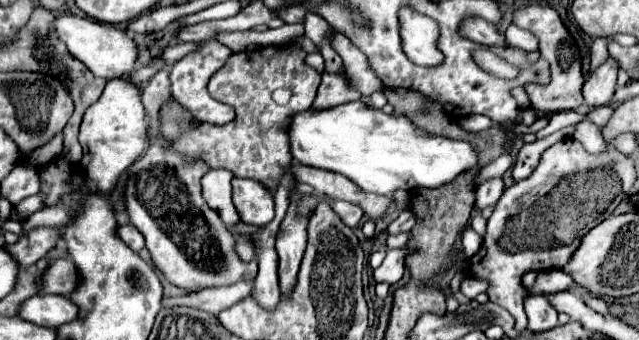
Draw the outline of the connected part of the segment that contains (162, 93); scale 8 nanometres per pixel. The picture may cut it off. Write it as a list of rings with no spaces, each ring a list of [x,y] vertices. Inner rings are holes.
[[[158,71],[152,81],[146,85],[142,93],[142,103],[146,107],[146,113],[150,117],[150,145],[146,153],[130,167],[128,173],[128,183],[126,183],[126,207],[132,225],[136,225],[144,239],[146,239],[146,249],[152,255],[154,265],[164,273],[164,277],[186,291],[196,291],[202,287],[220,287],[220,285],[232,285],[236,281],[252,281],[254,275],[258,273],[258,261],[244,263],[240,261],[234,251],[232,251],[232,233],[226,229],[226,225],[220,221],[218,213],[212,211],[206,201],[202,199],[202,189],[200,189],[200,179],[208,171],[202,161],[188,163],[180,155],[174,155],[166,151],[166,141],[158,135],[158,109],[162,103],[170,97],[170,79],[168,71]]]

